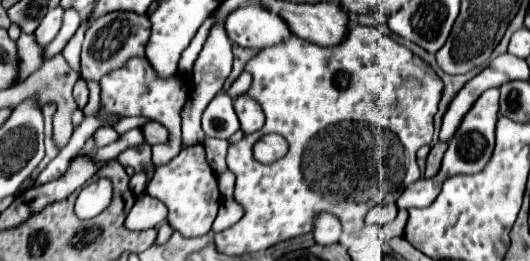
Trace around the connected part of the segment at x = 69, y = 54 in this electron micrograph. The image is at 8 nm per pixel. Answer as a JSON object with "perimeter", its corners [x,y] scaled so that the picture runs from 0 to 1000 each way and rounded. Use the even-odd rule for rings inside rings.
{"perimeter":[[[158,84],[158,92],[147,107],[147,123],[132,146],[132,161],[125,169],[125,184],[117,192],[117,215],[125,222],[128,253],[132,253],[140,276],[147,276],[147,284],[151,284],[151,176],[155,176],[162,107],[166,107],[166,92]]]}

